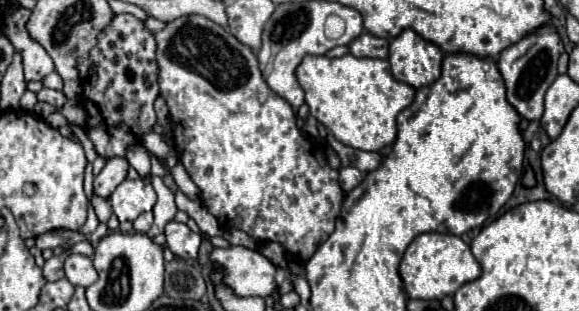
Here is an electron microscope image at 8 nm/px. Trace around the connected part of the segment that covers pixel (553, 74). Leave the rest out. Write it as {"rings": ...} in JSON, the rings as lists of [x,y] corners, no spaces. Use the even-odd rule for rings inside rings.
{"rings":[[[541,27],[539,31],[523,37],[519,43],[505,49],[497,61],[497,67],[507,85],[507,101],[517,113],[529,121],[541,119],[543,95],[547,87],[557,79],[557,59],[563,53],[563,43],[553,27]]]}

